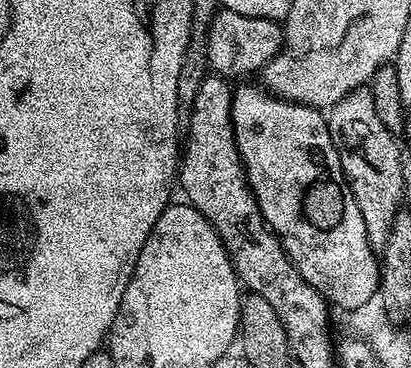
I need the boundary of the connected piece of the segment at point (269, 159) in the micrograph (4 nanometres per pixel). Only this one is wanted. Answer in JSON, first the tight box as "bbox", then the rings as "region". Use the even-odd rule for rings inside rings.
{"bbox":[231,87,380,313],"region":[[[256,87],[234,88],[231,96],[231,124],[247,183],[255,194],[263,220],[279,238],[279,244],[304,281],[314,291],[318,291],[326,302],[328,299],[344,307],[347,313],[366,308],[379,290],[380,260],[376,252],[371,250],[361,209],[357,209],[357,201],[343,178],[339,154],[331,144],[324,112],[308,107],[306,103],[278,98]]]}

